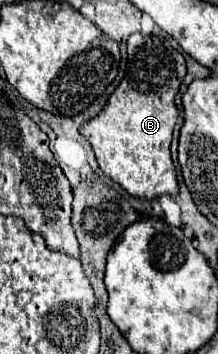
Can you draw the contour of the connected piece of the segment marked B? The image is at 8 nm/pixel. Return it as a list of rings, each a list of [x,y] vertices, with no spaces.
[[[133,33],[127,41],[127,75],[109,97],[103,111],[85,123],[79,133],[95,151],[101,171],[117,181],[129,195],[157,199],[179,193],[171,161],[171,135],[179,119],[175,95],[185,79],[185,59],[173,37],[143,37]]]

